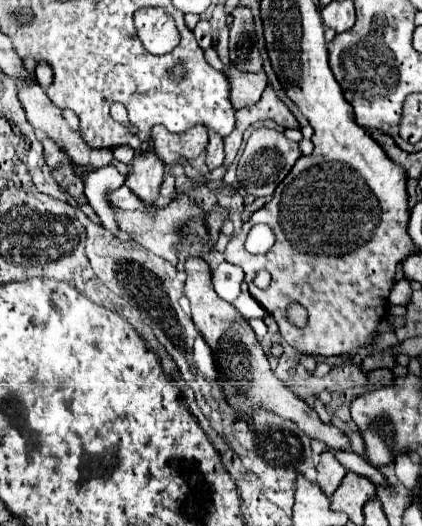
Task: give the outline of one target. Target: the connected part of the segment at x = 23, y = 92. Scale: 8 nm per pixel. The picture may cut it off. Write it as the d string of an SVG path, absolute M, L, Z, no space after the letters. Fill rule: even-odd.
M28 81L28 83L16 83L18 85L18 99L26 111L26 117L28 117L28 123L34 127L34 129L40 129L44 131L76 165L90 165L90 167L104 167L104 165L110 165L112 163L112 149L90 149L90 147L84 147L80 143L80 131L78 131L78 119L72 111L68 109L60 109L56 107L46 91L34 83L34 81Z

